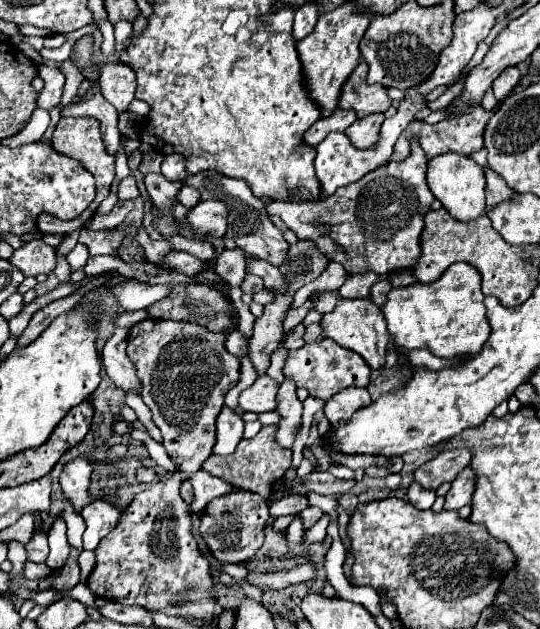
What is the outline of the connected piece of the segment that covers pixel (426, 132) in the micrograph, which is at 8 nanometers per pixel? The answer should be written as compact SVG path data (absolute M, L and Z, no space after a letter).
M503 100L497 102L497 106L493 110L485 110L483 106L473 106L473 110L465 112L465 114L457 114L457 118L445 118L437 124L427 124L427 122L421 122L421 120L415 120L411 122L409 128L405 128L405 134L399 136L399 142L395 144L395 150L393 150L393 160L405 160L409 154L411 154L411 142L417 138L419 140L419 146L423 148L425 152L425 158L431 160L439 154L447 154L447 152L457 152L457 154L473 154L477 150L483 148L483 132L485 132L485 126L491 118L491 114L503 104Z

